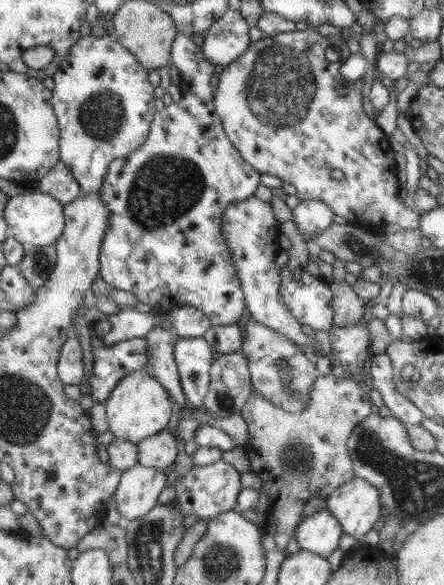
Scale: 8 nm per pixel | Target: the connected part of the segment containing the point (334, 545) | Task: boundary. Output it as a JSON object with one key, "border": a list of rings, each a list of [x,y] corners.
{"border":[[[325,508],[318,510],[312,516],[305,517],[297,525],[296,541],[301,550],[327,558],[339,548],[342,534],[338,520]]]}

